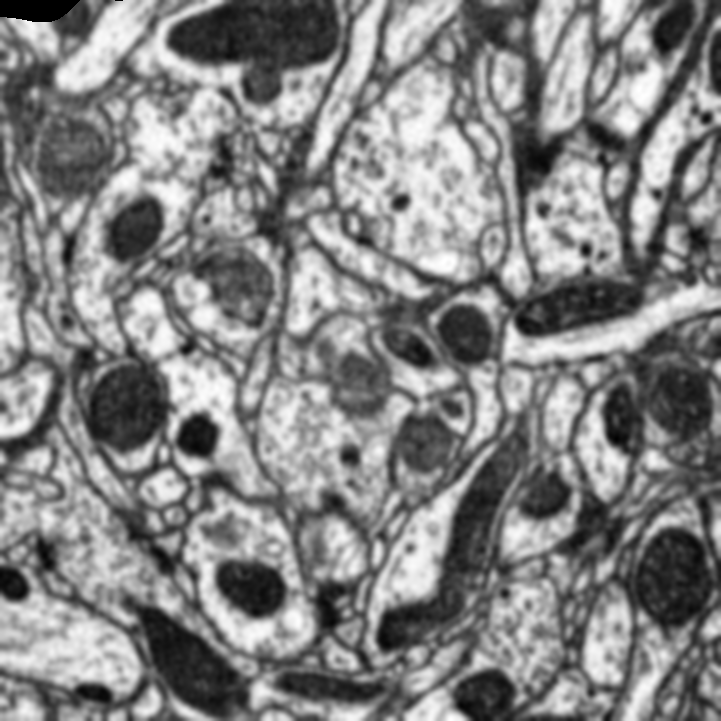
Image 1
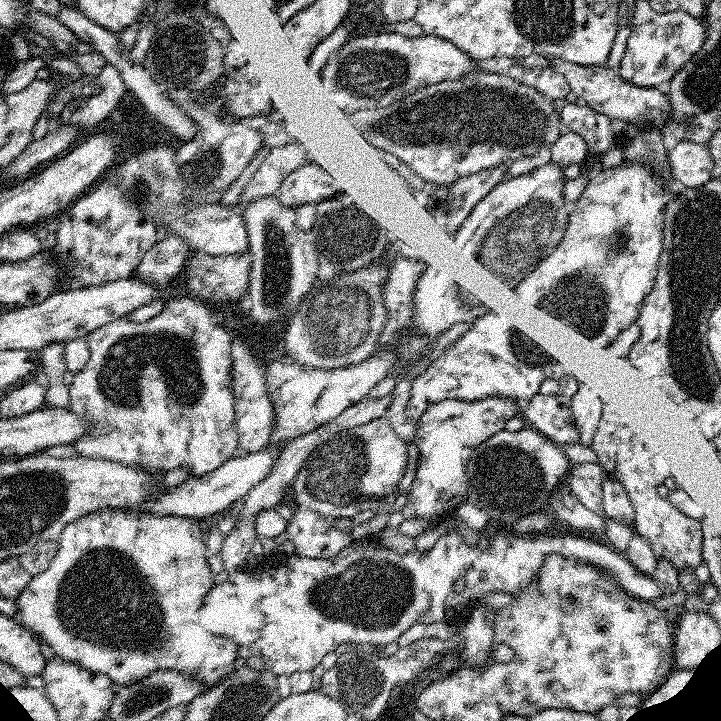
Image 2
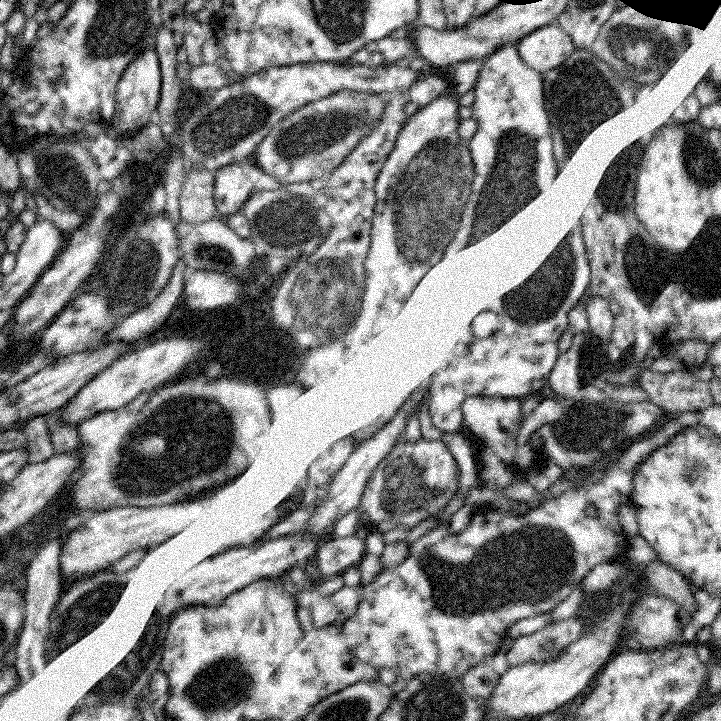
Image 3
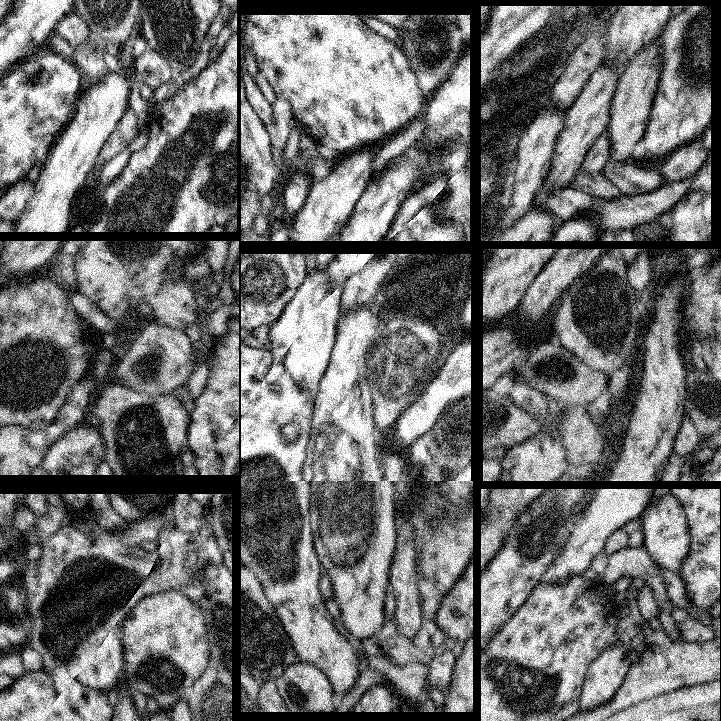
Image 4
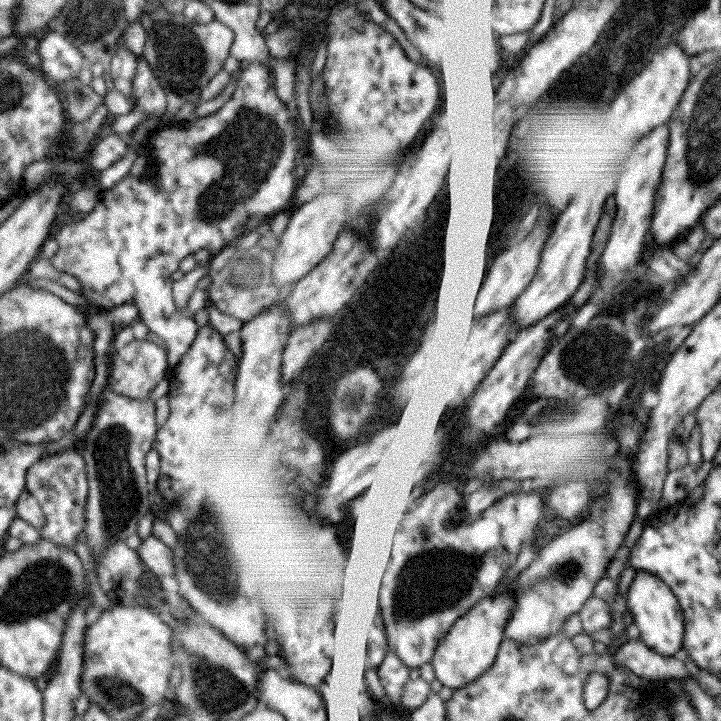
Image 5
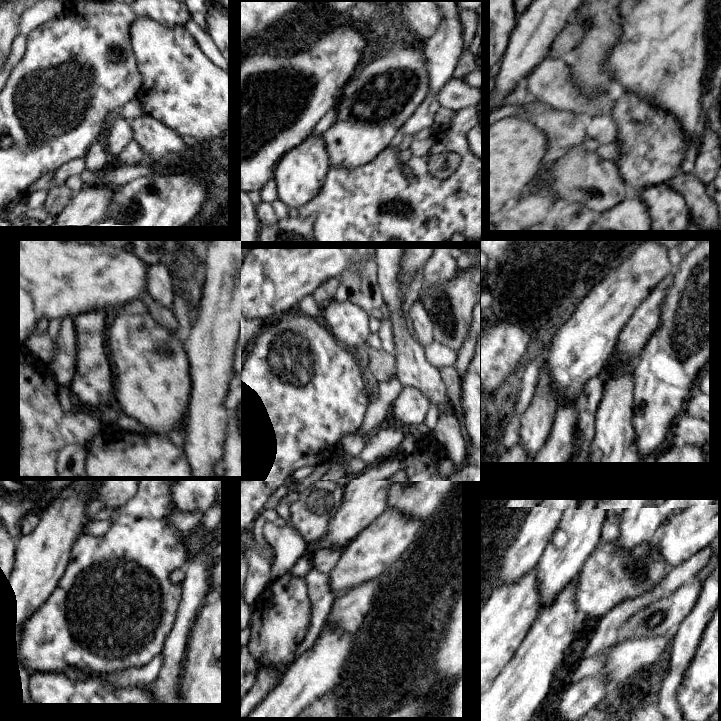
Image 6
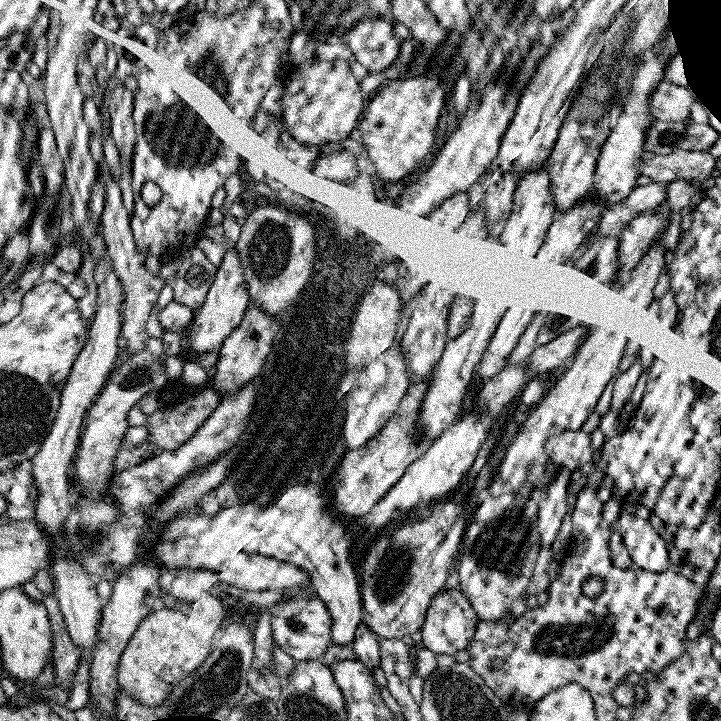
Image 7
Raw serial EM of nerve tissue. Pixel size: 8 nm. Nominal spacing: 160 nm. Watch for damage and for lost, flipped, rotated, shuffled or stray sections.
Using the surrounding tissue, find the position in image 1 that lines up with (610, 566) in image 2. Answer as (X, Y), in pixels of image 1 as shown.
(17, 444)

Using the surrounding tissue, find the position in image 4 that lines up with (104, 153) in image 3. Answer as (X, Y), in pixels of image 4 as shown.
(690, 444)

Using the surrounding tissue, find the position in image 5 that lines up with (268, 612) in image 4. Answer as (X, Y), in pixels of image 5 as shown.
(223, 662)

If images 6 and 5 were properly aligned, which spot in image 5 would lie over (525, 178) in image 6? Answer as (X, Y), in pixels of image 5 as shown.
(172, 672)

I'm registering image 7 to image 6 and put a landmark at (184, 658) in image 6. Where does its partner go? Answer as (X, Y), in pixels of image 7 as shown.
(63, 455)

